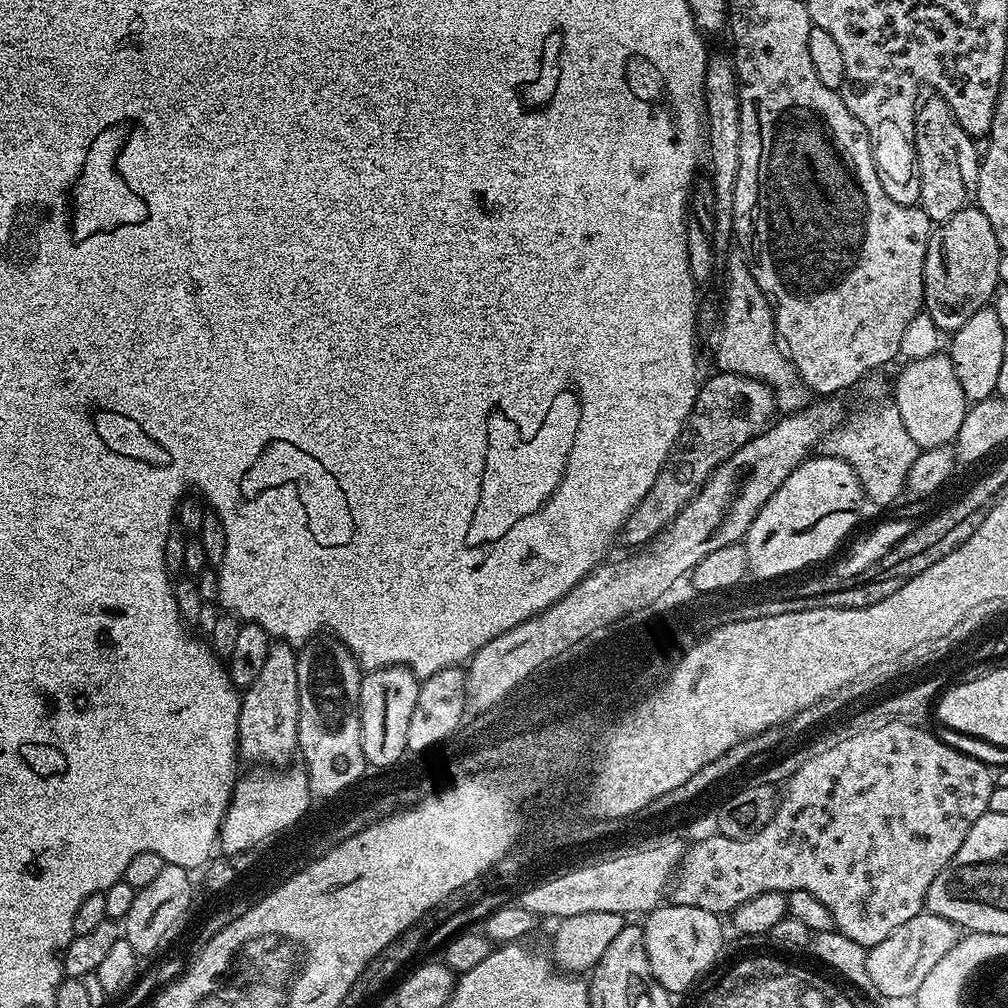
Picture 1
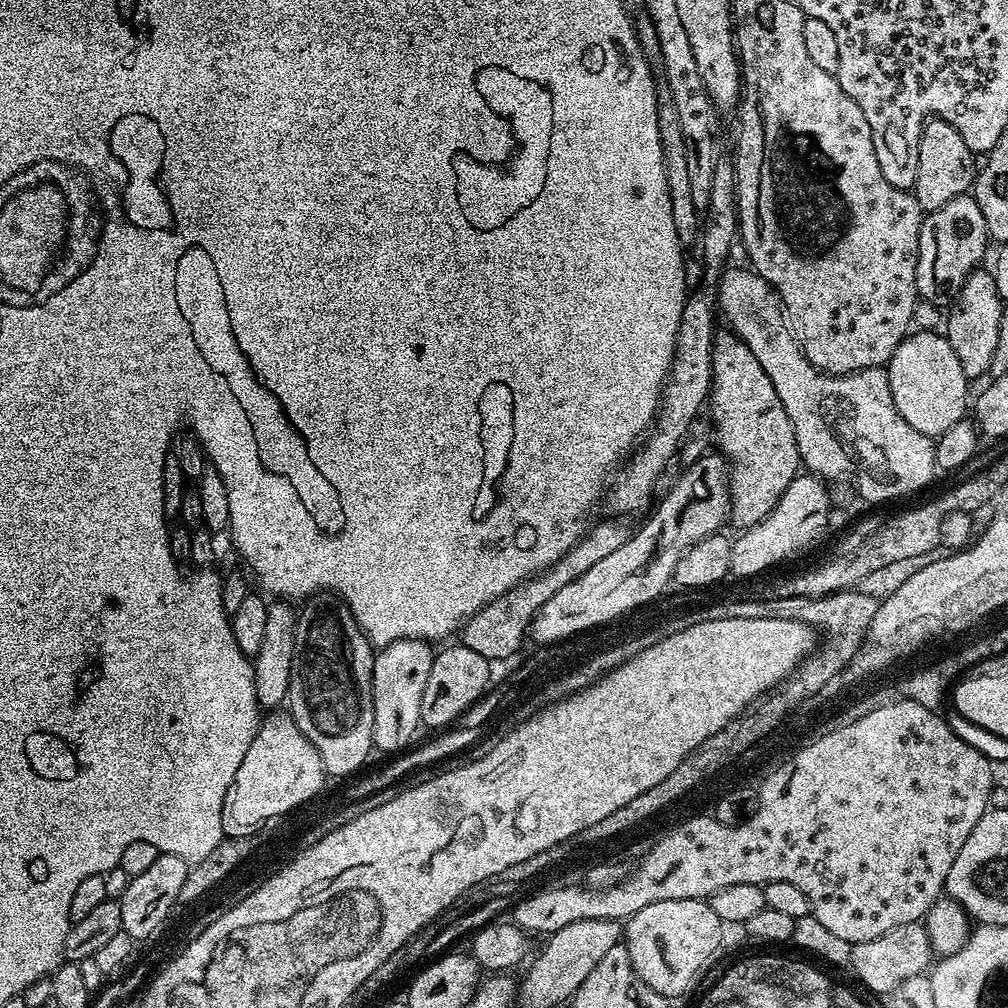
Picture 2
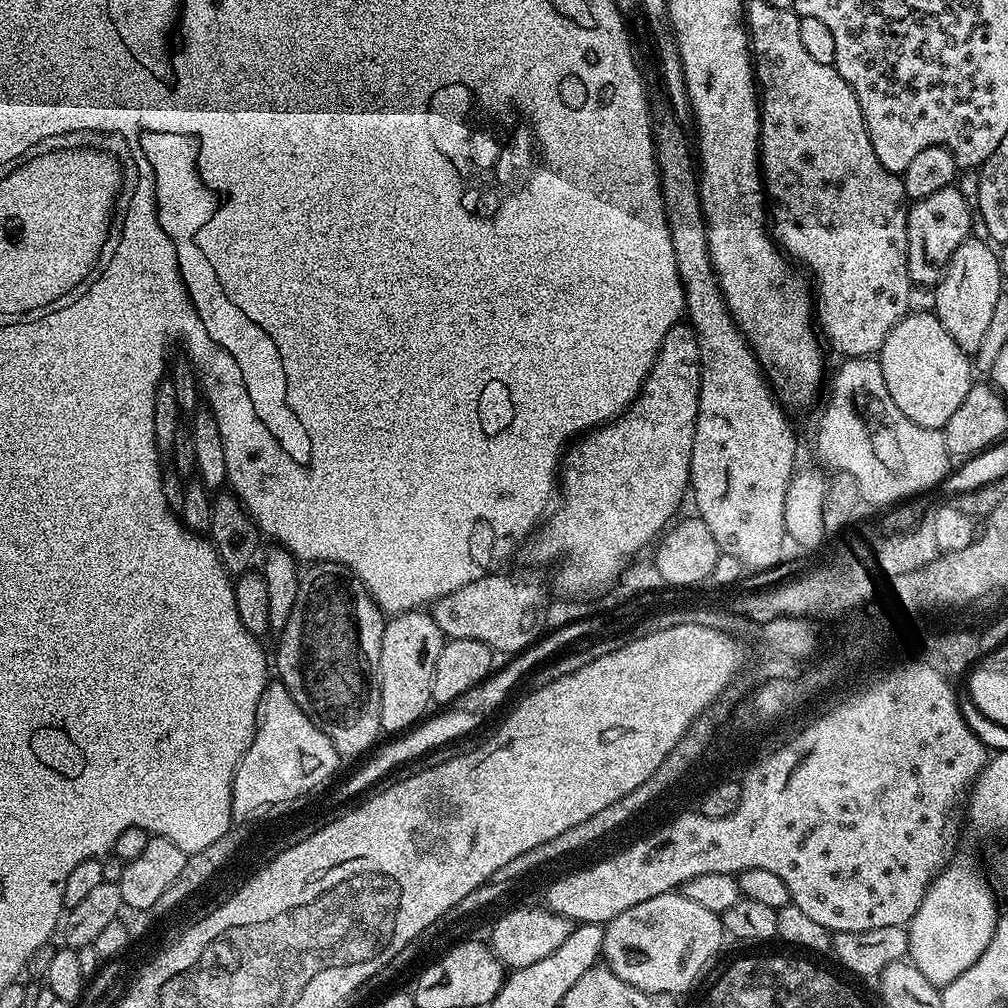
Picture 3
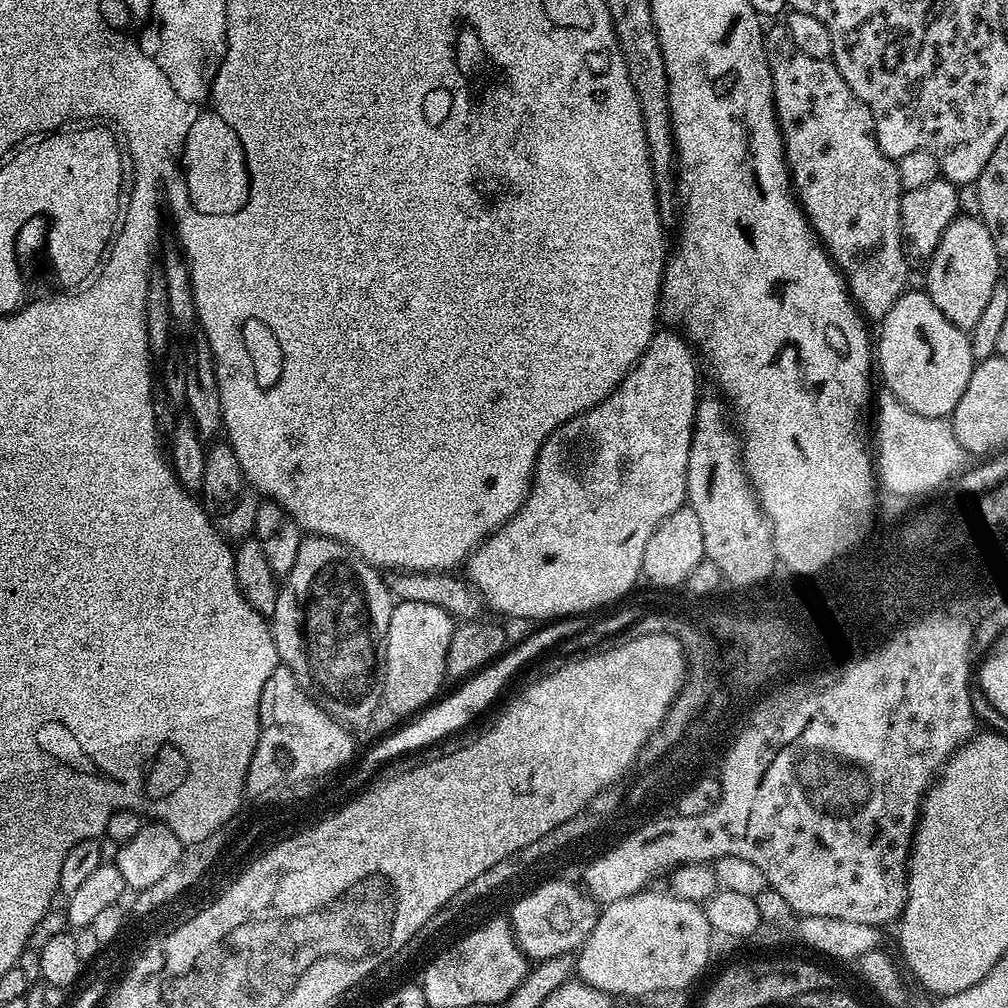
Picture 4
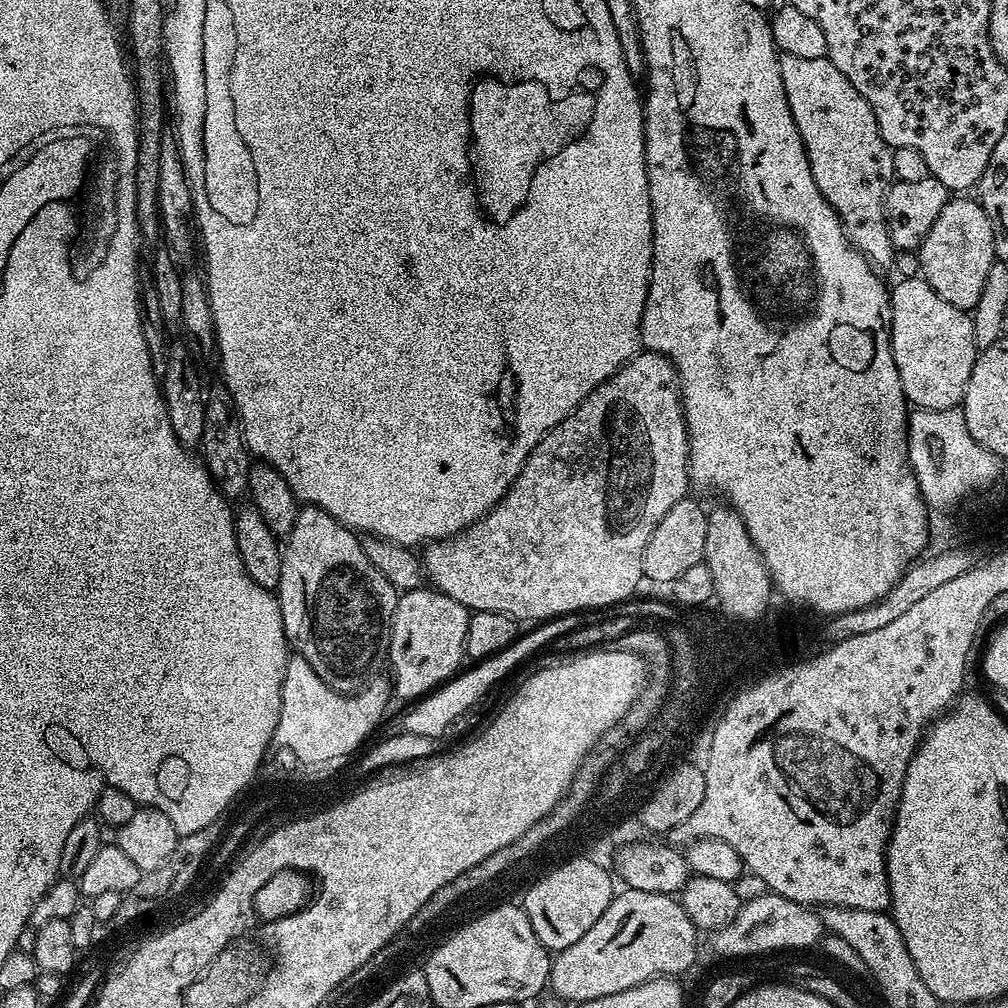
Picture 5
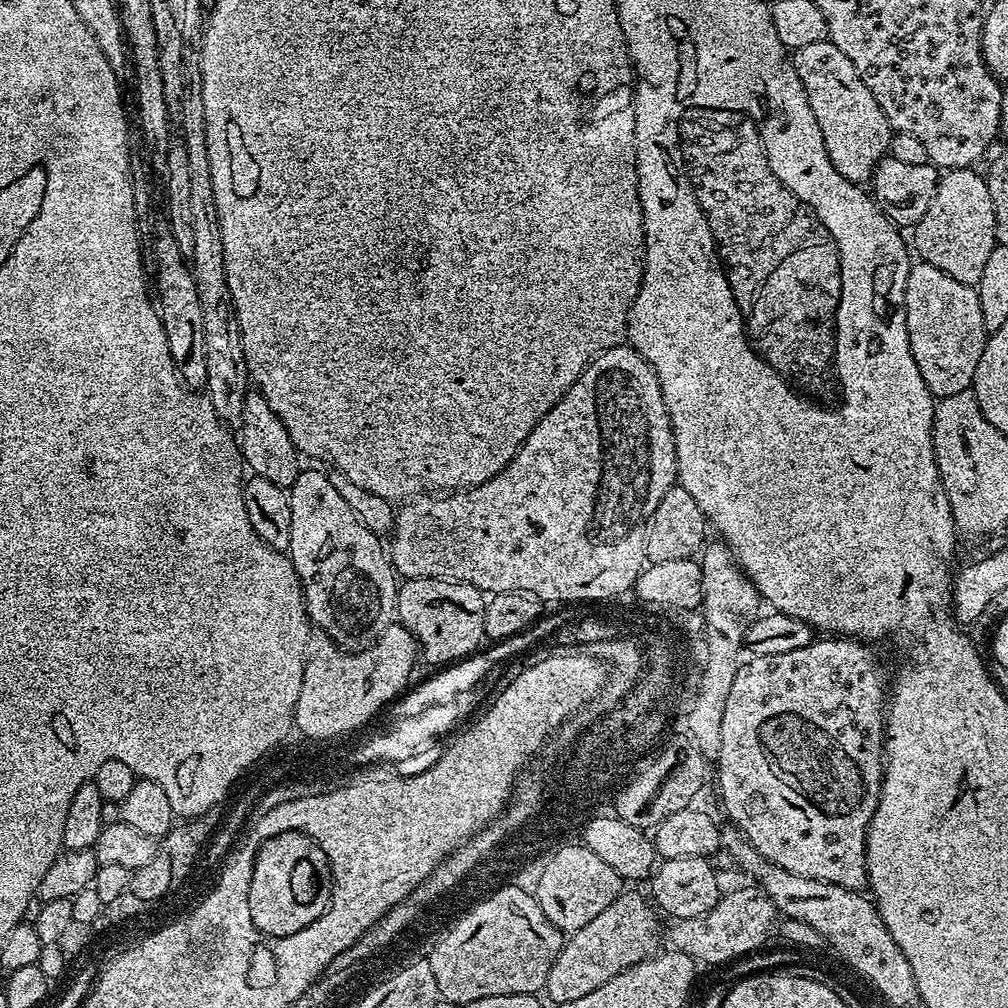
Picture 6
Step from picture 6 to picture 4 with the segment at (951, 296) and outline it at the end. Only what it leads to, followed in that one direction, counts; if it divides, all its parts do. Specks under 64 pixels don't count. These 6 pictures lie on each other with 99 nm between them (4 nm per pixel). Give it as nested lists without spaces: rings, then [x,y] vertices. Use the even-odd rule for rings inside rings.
[[[924,290],[903,292],[878,328],[878,376],[884,379],[883,387],[918,414],[951,417],[974,367],[969,333],[954,326]]]

